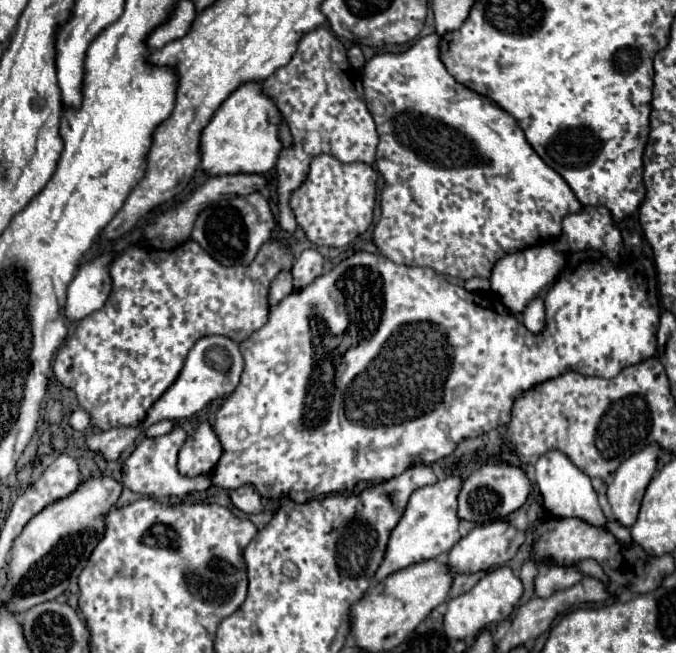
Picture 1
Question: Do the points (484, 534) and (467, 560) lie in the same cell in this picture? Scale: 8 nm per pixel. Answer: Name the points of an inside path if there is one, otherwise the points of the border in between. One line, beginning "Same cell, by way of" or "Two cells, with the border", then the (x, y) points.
Same cell, by way of (472, 545)

